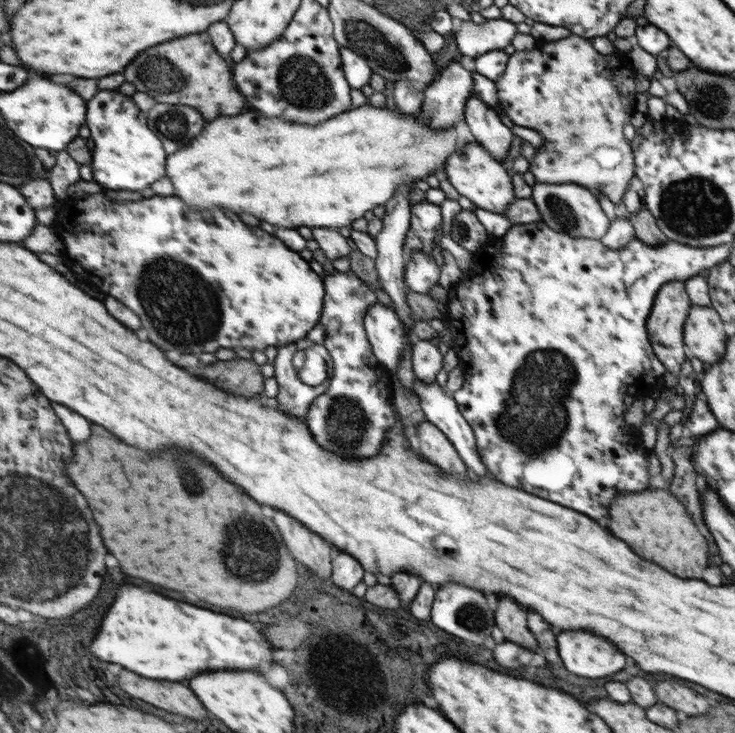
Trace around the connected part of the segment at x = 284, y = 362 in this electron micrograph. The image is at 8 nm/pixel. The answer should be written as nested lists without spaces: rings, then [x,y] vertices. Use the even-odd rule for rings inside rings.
[[[303,338],[299,342],[276,347],[272,365],[274,368],[272,377],[275,378],[278,386],[275,398],[279,408],[285,414],[295,416],[297,420],[305,423],[309,403],[327,389],[329,379],[331,379],[333,373],[333,362],[327,349],[322,344],[315,344]],[[305,348],[311,348],[317,352],[325,360],[327,366],[327,378],[317,386],[303,384],[297,377],[297,371],[291,365],[292,354],[295,354],[297,350],[305,350]]]

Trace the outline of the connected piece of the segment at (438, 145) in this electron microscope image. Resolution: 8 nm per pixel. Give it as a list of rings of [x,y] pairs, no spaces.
[[[365,101],[363,106],[345,110],[345,114],[337,114],[335,118],[329,118],[321,124],[315,126],[307,126],[307,124],[297,124],[297,122],[287,122],[281,118],[265,118],[263,114],[255,112],[245,112],[245,114],[237,114],[235,118],[215,118],[215,120],[206,121],[201,134],[197,134],[197,138],[183,150],[173,152],[173,156],[169,155],[167,162],[167,176],[173,187],[173,195],[179,198],[185,198],[185,202],[189,202],[189,206],[193,208],[211,208],[211,206],[223,206],[229,208],[233,212],[249,212],[259,220],[265,220],[273,226],[281,226],[281,228],[297,228],[297,226],[307,226],[307,228],[315,229],[317,227],[327,227],[338,229],[341,226],[349,227],[350,223],[356,218],[361,218],[364,212],[375,208],[379,204],[389,201],[399,186],[403,184],[412,184],[433,172],[443,172],[443,164],[448,157],[457,150],[457,130],[455,125],[451,127],[437,127],[437,130],[431,130],[425,122],[421,122],[421,118],[415,118],[411,114],[401,114],[401,112],[393,112],[389,108],[377,108]]]

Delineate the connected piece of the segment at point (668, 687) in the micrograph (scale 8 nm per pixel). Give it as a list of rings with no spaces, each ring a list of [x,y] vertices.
[[[671,680],[657,682],[653,686],[653,692],[659,703],[672,708],[679,715],[701,715],[709,708],[701,694]]]

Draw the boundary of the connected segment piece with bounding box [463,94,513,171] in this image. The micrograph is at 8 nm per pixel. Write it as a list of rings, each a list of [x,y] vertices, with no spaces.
[[[473,94],[467,97],[467,101],[465,101],[463,119],[465,124],[469,127],[469,132],[473,135],[475,142],[483,147],[493,159],[496,159],[501,163],[504,162],[503,165],[505,170],[509,171],[512,162],[505,161],[504,156],[507,154],[513,138],[513,134],[511,134],[511,131],[509,130],[510,125],[500,117],[494,109],[487,104],[484,104],[479,97],[475,97]]]

